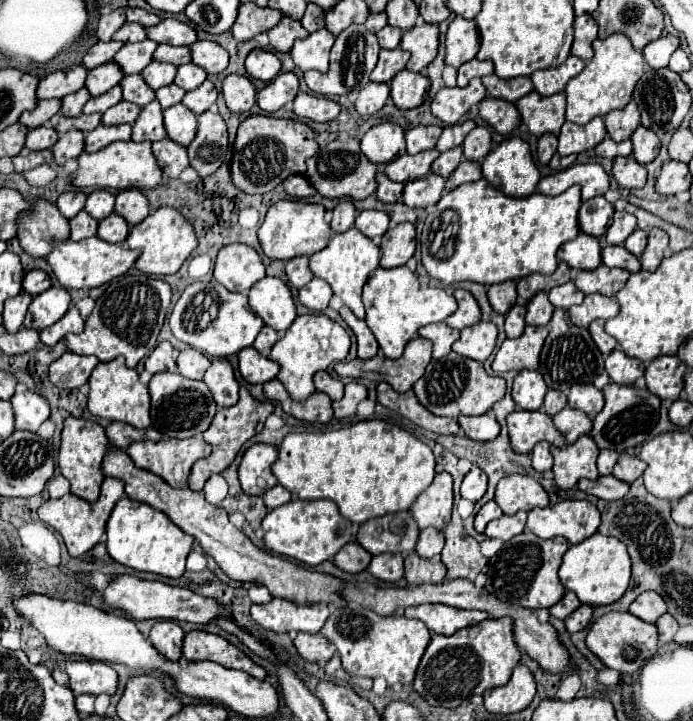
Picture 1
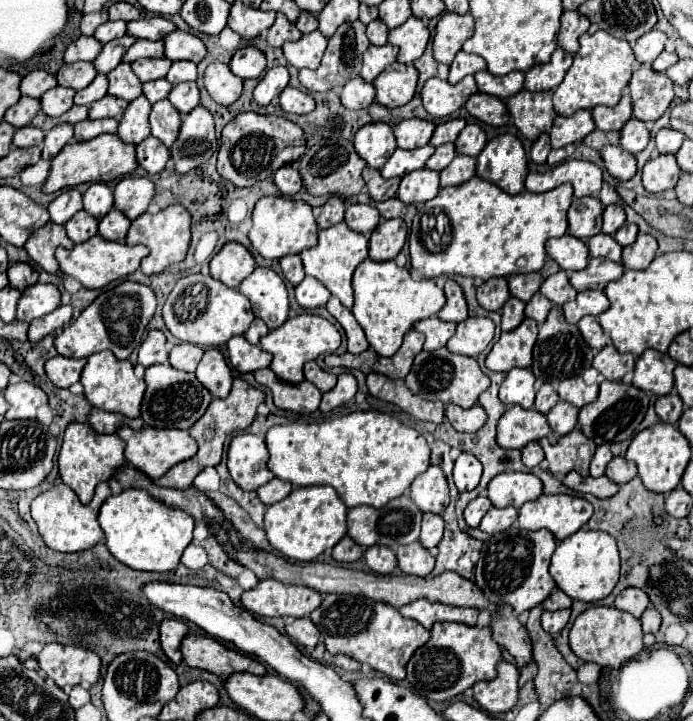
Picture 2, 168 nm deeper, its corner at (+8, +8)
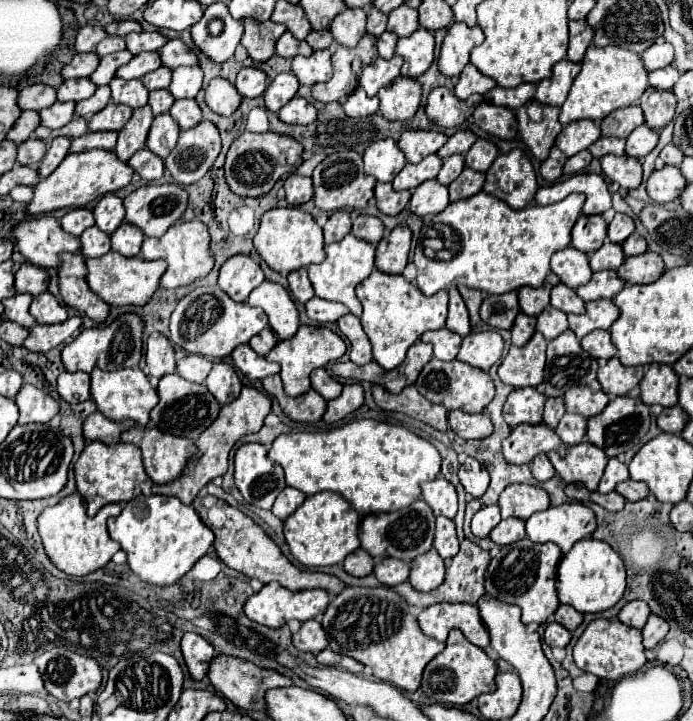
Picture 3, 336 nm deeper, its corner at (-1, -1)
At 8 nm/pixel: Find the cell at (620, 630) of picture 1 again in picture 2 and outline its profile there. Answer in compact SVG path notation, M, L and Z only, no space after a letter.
M592 606L582 612L570 628L570 648L584 662L594 662L608 668L620 668L644 648L640 620L628 612L620 612L614 606Z

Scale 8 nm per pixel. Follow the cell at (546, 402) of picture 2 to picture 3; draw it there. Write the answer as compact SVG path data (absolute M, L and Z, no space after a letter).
M549 397L545 401L545 413L543 413L543 423L549 427L557 427L559 419L565 415L565 405L561 397Z

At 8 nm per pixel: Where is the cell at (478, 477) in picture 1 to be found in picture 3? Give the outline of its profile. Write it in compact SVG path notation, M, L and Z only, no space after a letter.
M467 457L467 461L459 467L459 479L461 479L461 485L465 487L465 491L475 499L479 499L489 487L489 473L473 457Z

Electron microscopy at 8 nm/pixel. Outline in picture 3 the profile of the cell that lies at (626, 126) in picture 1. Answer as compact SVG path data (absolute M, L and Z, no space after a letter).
M639 105L623 107L613 111L601 121L601 133L603 137L621 137L625 139L633 129L643 125L643 109Z

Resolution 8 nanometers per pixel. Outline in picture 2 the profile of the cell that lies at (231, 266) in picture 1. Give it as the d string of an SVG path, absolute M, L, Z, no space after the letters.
M238 242L224 244L222 250L210 260L210 276L230 288L238 288L254 268L252 254Z

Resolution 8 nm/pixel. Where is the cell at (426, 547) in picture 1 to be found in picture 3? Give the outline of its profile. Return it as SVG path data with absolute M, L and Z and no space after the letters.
M437 517L435 523L435 541L433 547L437 549L437 553L445 559L445 557L453 557L459 551L459 541L457 541L457 533L455 533L455 523L447 517Z

